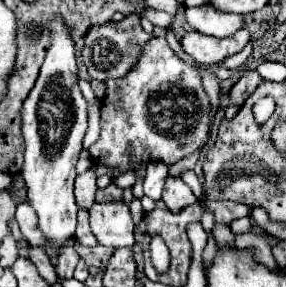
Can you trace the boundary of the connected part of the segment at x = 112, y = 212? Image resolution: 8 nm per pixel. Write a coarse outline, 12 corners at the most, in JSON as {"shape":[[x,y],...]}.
{"shape":[[123,201],[89,209],[91,231],[107,247],[131,247],[135,223]]}

